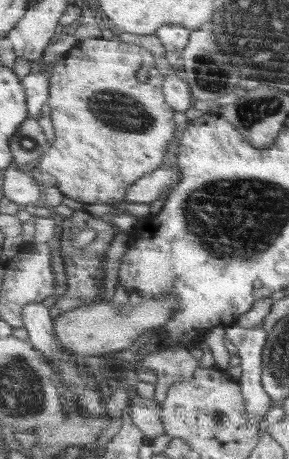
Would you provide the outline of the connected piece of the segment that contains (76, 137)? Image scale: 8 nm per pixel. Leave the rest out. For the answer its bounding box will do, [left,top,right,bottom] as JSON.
[41,36,176,204]

